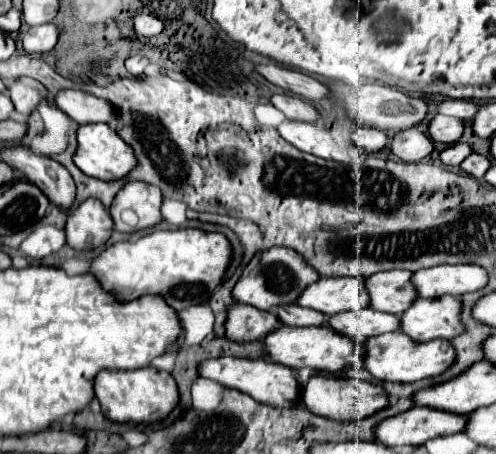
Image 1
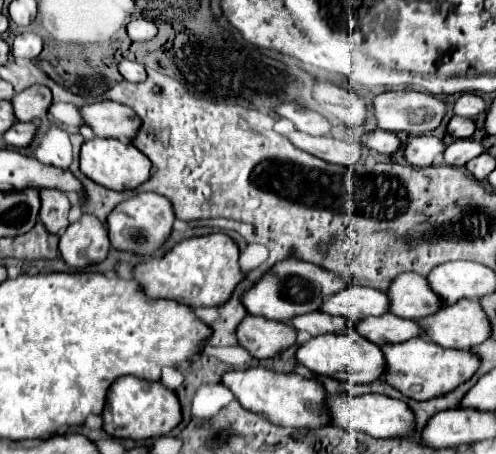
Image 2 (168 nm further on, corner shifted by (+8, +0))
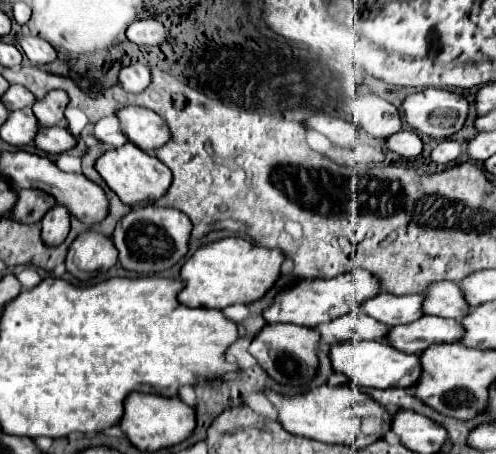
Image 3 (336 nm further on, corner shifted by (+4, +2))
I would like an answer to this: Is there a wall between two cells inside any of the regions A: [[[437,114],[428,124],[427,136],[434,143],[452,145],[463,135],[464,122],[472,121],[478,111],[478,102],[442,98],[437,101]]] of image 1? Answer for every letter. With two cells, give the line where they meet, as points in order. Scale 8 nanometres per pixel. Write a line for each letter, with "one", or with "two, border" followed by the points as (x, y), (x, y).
A: two, border (437, 114), (442, 113), (458, 117), (464, 121)

